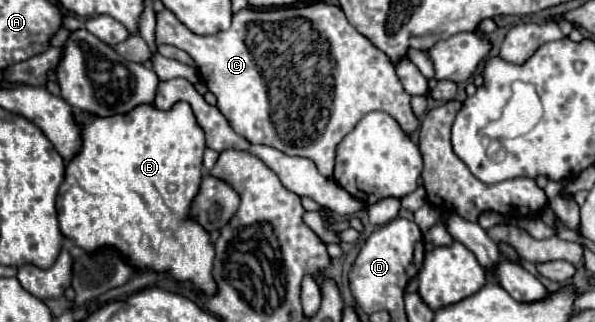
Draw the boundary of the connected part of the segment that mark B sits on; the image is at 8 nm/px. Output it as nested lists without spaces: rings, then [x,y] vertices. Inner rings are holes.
[[[179,102],[165,112],[143,104],[125,116],[99,118],[77,114],[77,122],[83,126],[83,148],[67,162],[65,182],[57,194],[57,216],[63,236],[87,252],[89,248],[113,244],[137,270],[169,272],[177,282],[189,280],[195,284],[195,290],[213,292],[213,244],[203,228],[197,228],[193,220],[185,220],[189,200],[197,194],[203,178],[205,152],[205,134],[191,106]]]

